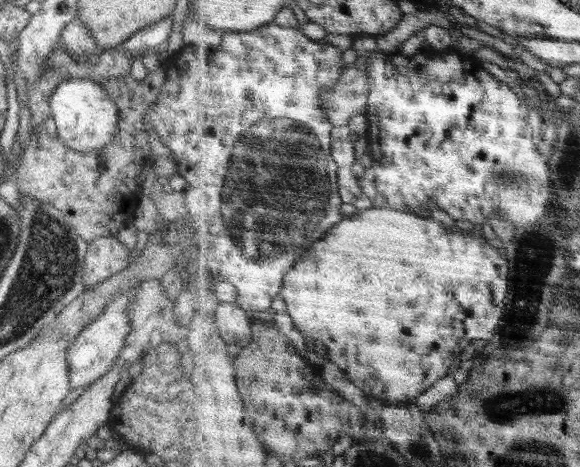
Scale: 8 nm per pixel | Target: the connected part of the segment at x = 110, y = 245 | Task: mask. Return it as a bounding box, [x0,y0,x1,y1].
[83,236,133,287]

